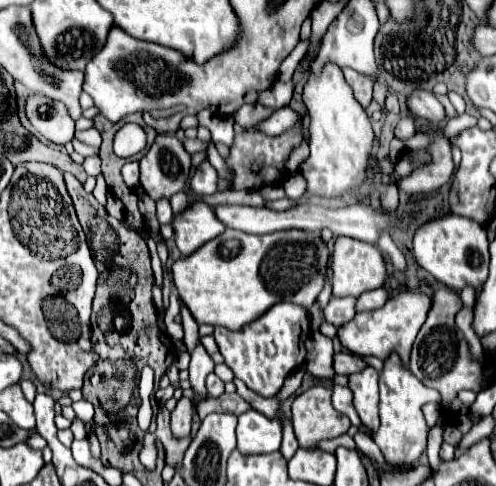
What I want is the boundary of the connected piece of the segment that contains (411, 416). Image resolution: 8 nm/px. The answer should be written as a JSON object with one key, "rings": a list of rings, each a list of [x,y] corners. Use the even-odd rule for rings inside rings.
{"rings":[[[390,354],[388,362],[384,362],[384,370],[380,372],[380,422],[382,424],[374,438],[388,464],[392,466],[414,464],[420,458],[420,454],[426,450],[430,428],[424,420],[420,406],[431,400],[439,400],[441,404],[440,394],[432,388],[426,388],[410,370],[402,366],[396,354]]]}

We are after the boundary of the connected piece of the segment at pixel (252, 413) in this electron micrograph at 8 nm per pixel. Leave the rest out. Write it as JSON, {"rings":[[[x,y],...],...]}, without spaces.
{"rings":[[[248,410],[238,418],[238,450],[242,454],[268,454],[280,450],[284,424],[278,416],[268,418],[256,410]]]}

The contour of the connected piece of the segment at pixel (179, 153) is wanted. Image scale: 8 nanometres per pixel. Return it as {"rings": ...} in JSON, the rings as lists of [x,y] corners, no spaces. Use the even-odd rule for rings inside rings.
{"rings":[[[158,134],[140,160],[140,184],[152,200],[170,198],[186,188],[192,156],[174,134]]]}

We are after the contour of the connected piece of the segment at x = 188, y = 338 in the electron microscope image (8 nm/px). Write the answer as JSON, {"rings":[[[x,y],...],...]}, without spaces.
{"rings":[[[179,300],[180,302],[180,315],[182,317],[182,327],[184,331],[183,342],[188,346],[188,352],[196,346],[194,342],[198,340],[198,323],[188,310],[188,308]]]}

